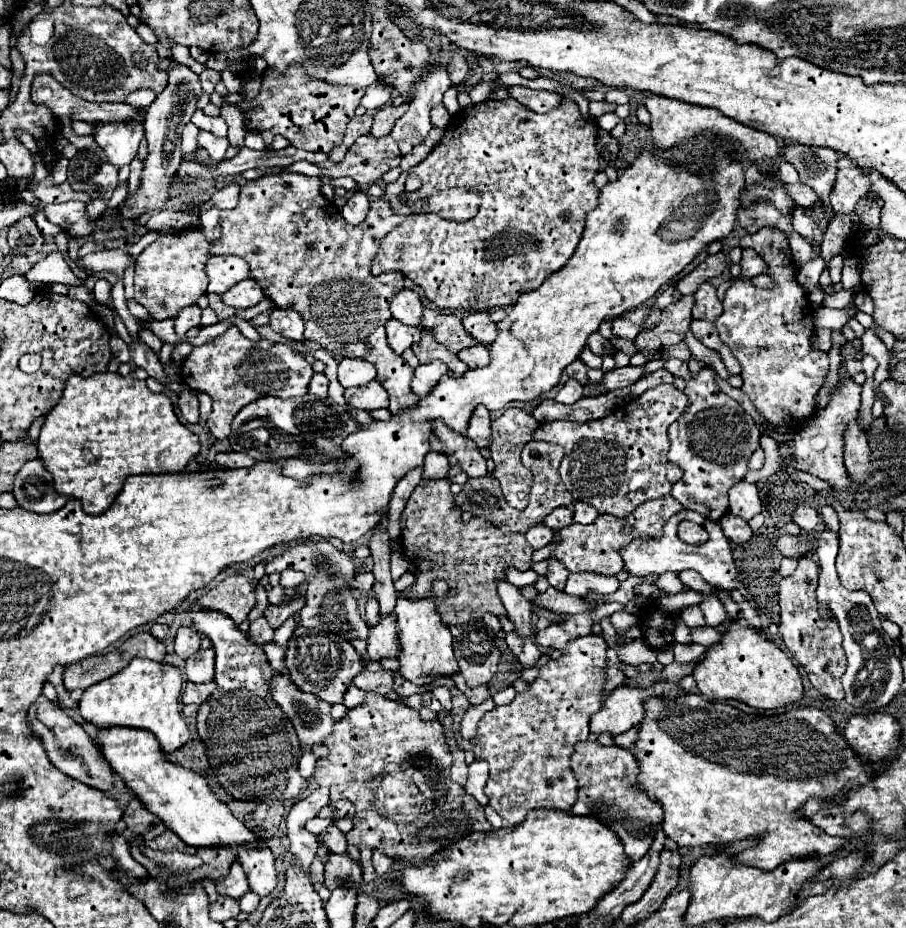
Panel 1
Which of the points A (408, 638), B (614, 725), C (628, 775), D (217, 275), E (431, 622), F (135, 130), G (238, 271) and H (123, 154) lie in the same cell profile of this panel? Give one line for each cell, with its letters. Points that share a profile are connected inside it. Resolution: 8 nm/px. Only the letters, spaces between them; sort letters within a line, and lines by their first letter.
A E
B
C
D G
F H

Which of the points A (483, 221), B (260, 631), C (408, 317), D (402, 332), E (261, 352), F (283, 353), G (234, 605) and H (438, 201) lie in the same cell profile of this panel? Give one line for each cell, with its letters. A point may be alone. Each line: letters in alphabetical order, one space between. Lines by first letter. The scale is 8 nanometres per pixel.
A
B
C
D
E F
G
H

